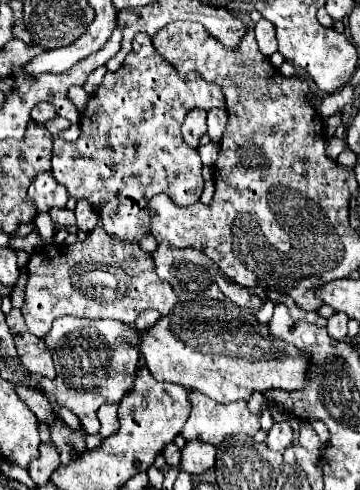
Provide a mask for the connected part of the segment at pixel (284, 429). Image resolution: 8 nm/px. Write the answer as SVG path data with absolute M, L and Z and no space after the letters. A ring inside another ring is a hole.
M279 422L279 424L273 424L271 430L267 432L265 444L267 444L271 450L283 454L283 452L291 446L291 440L293 440L293 430L291 430L289 422Z

